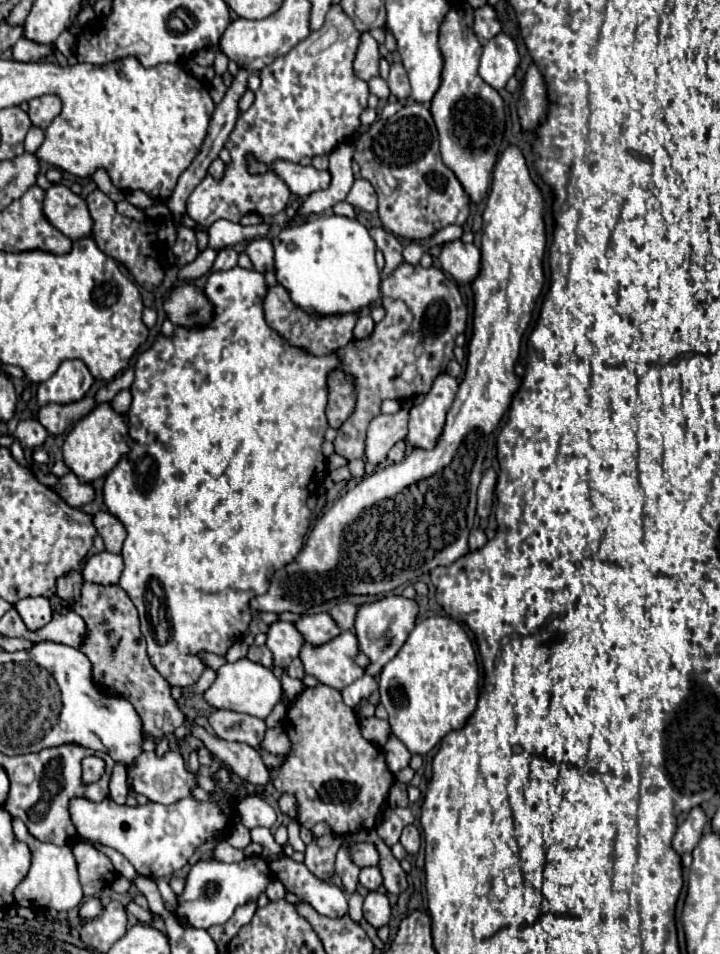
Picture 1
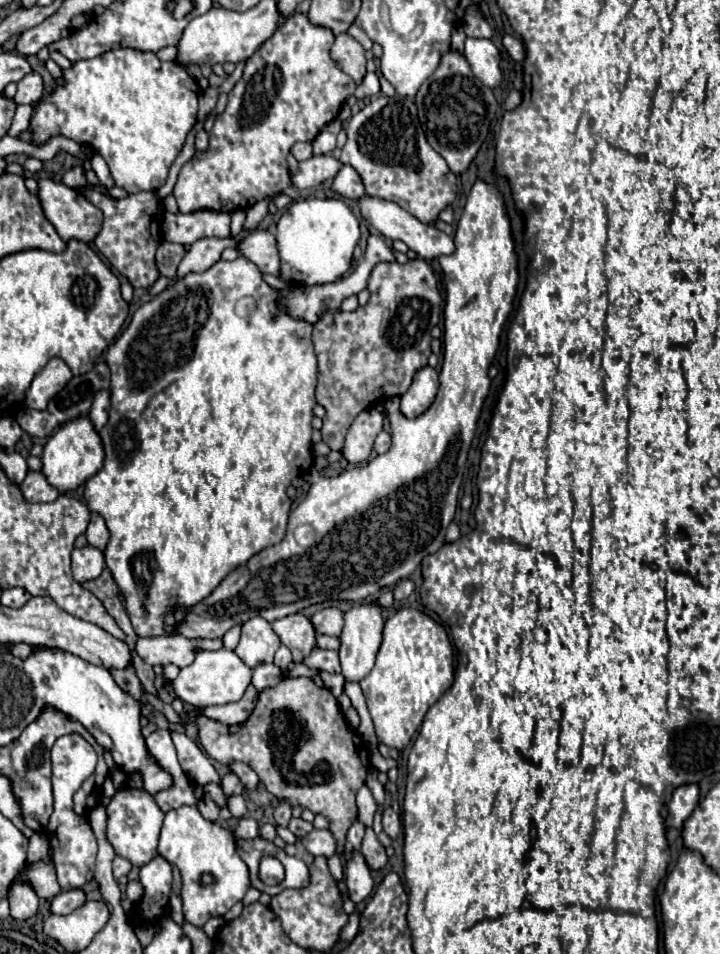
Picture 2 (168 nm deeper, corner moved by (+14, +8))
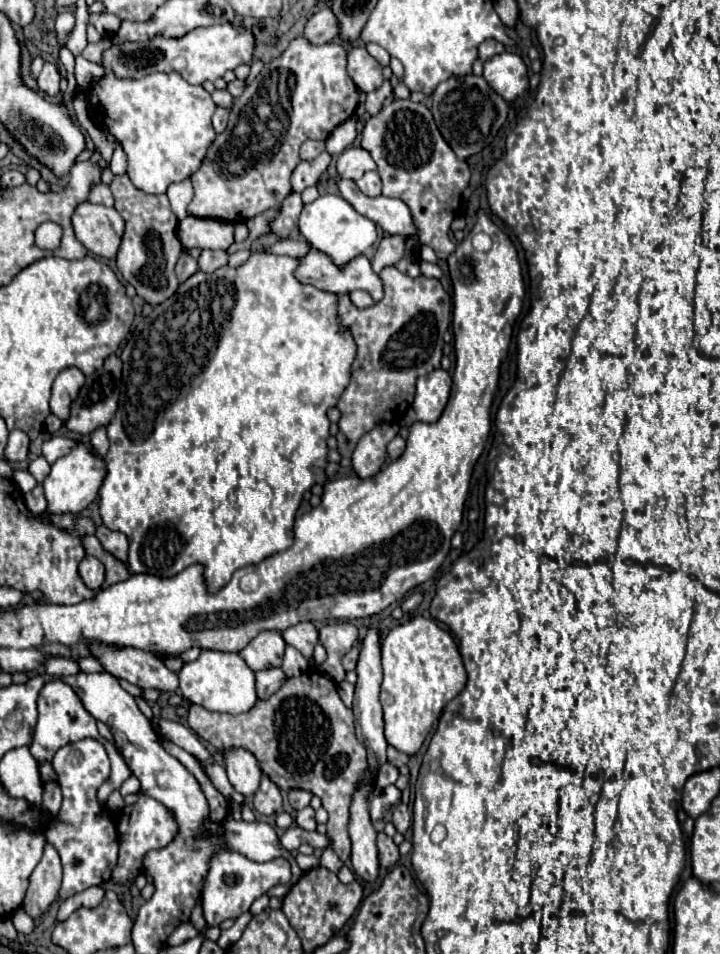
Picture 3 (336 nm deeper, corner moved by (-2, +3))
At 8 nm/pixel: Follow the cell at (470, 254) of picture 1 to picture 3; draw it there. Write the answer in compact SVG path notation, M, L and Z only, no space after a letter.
M340 178L336 182L340 196L362 216L374 220L380 224L388 234L400 234L404 238L410 238L416 234L416 228L412 224L412 214L408 206L402 200L396 198L386 198L386 196L376 196L370 198L360 192L354 180L344 180Z

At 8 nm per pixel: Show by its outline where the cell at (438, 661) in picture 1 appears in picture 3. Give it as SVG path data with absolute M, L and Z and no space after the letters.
M422 616L392 628L382 640L380 652L384 672L380 702L384 708L386 740L396 750L412 756L422 748L446 702L462 692L466 684L466 670L454 638L434 620Z

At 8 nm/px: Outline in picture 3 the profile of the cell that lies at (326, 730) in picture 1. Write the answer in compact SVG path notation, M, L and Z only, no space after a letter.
M316 670L288 678L270 698L258 698L248 712L236 716L210 712L202 706L190 704L188 726L216 750L244 748L252 752L258 758L262 772L270 776L280 790L312 790L328 812L326 836L330 838L330 848L342 862L350 860L352 844L348 836L348 808L354 786L368 766L366 748L354 736L352 710L340 700L332 678Z

